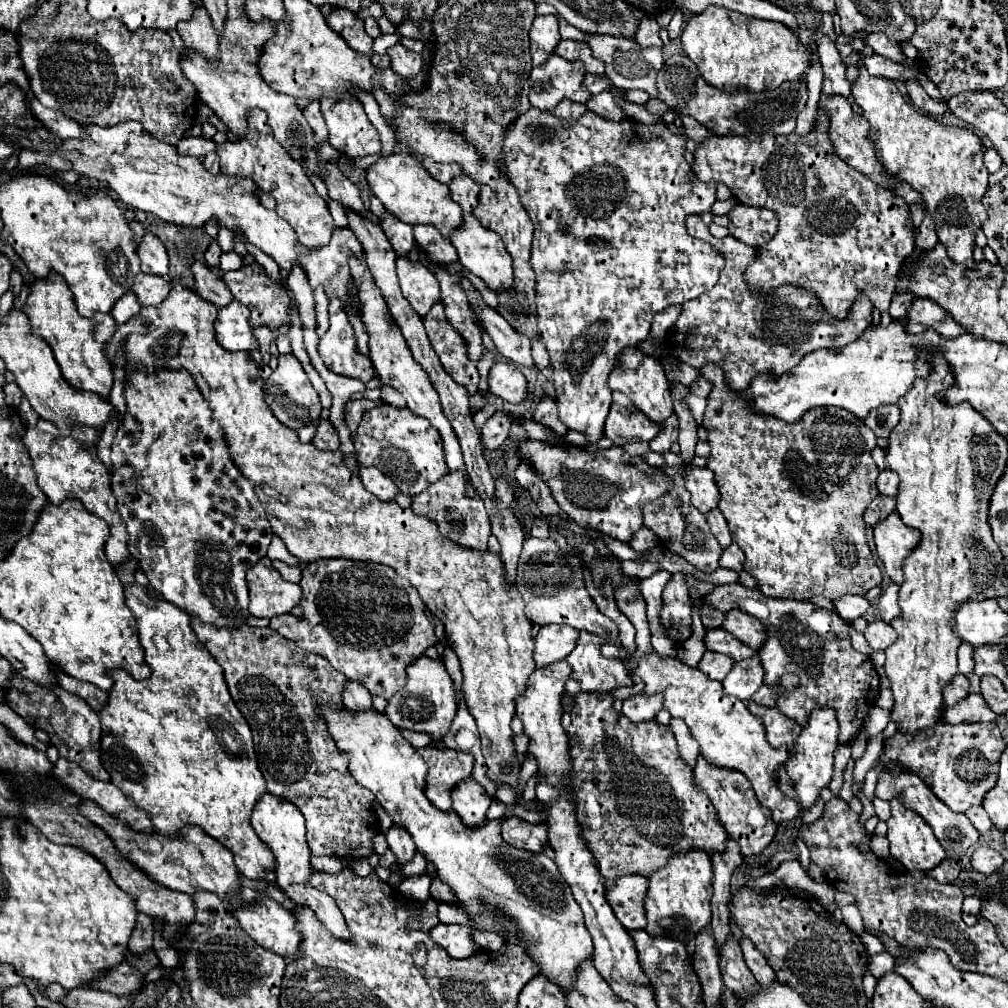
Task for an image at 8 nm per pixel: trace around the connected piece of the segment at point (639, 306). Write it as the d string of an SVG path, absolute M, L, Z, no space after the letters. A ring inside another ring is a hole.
M404 93L392 95L390 99L398 107L390 121L398 143L410 145L420 157L458 163L462 173L478 185L494 187L500 177L506 177L516 187L534 223L530 263L538 279L538 327L554 369L560 419L570 429L584 433L590 443L596 443L604 435L604 421L612 403L608 375L618 365L618 355L626 347L638 347L648 337L656 313L668 305L696 299L718 283L720 269L724 267L722 253L690 237L684 225L688 215L710 211L716 201L716 183L704 183L694 175L684 159L686 139L670 133L666 123L644 125L628 117L614 123L590 111L576 121L562 121L554 119L550 111L530 107L506 129L502 141L504 161L490 163L452 125L428 121L418 109L406 105Z

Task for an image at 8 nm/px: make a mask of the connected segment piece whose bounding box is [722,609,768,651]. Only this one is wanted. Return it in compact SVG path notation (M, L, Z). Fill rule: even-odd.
M738 609L726 613L726 621L724 621L722 627L726 631L730 631L742 643L752 647L754 651L758 651L768 639L766 625L760 619L754 619L754 617L746 615L744 611L738 611Z

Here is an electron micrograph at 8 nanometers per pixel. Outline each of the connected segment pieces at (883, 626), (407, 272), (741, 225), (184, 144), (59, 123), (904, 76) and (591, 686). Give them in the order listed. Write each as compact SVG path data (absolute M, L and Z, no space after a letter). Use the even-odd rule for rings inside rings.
M872 621L872 623L868 623L864 637L874 651L884 651L894 643L896 631L886 621Z
M398 257L396 273L404 297L410 301L412 309L420 317L424 317L430 311L430 307L440 301L438 279L426 267L418 263L410 263L410 259L406 257Z
M736 205L728 213L728 219L730 235L752 247L766 245L776 235L778 229L778 219L770 209Z
M184 137L176 145L176 151L180 155L192 155L192 157L206 155L206 153L210 153L214 149L216 149L216 143L212 139L204 139L204 137Z
M30 97L30 107L32 107L32 113L38 117L38 121L44 127L48 127L50 131L54 131L56 135L60 135L64 139L70 139L70 137L86 139L86 127L82 123L62 115L62 111L48 109L42 103L38 103L38 99L34 99L34 97Z
M870 55L870 57L866 57L864 63L866 63L868 73L874 75L874 77L884 77L884 79L892 79L892 81L898 81L898 79L900 79L900 81L908 81L908 79L920 81L920 85L924 87L924 91L926 91L932 99L940 101L940 91L938 91L938 87L934 87L934 83L930 83L930 79L928 79L922 71L918 71L918 69L908 69L906 65L894 63L894 61L890 61L890 59L882 57L882 55Z
M588 631L580 633L576 649L566 657L572 667L570 679L566 681L566 693L588 693L588 691L612 691L616 687L632 685L626 673L624 661L606 659L598 647L598 635Z

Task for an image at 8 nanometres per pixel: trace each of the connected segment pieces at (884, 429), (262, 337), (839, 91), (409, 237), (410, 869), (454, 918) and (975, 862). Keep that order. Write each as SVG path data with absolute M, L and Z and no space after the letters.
M882 405L870 411L870 415L864 419L864 423L876 433L876 437L882 437L882 439L890 437L898 421L900 421L900 409L896 405Z
M258 327L258 329L254 329L254 339L258 341L258 349L262 353L262 361L268 363L270 361L270 343L274 341L272 339L272 331L268 327Z
M828 37L818 41L818 53L820 53L820 63L824 67L822 93L850 97L850 83L846 81L846 65L842 63L838 49Z
M372 197L370 201L372 201L370 211L372 211L372 215L376 215L380 219L380 227L386 233L388 241L392 243L392 249L396 251L396 255L408 255L414 249L412 225L406 225L396 215L388 213L386 207L376 197Z
M414 855L414 859L408 863L408 865L402 865L402 867L398 867L398 873L402 875L402 877L406 877L406 875L422 875L426 871L426 859L422 859L422 855Z
M444 905L442 911L438 911L440 921L446 925L456 925L456 923L468 923L468 917L464 913L458 911L458 907L454 905Z
M978 847L972 855L972 867L984 875L990 875L994 873L996 869L1000 869L1004 865L1004 857L994 851L994 849L984 849L984 847Z

